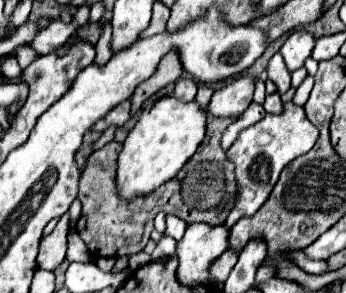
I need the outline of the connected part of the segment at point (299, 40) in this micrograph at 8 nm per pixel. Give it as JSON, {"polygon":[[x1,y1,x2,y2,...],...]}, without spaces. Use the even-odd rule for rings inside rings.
{"polygon":[[295,30,287,40,285,44,281,46,281,54,285,58,285,64,287,64,287,70,293,72,297,68,303,66,303,62,311,56,311,50,315,46,315,38,305,32,305,30]]}

